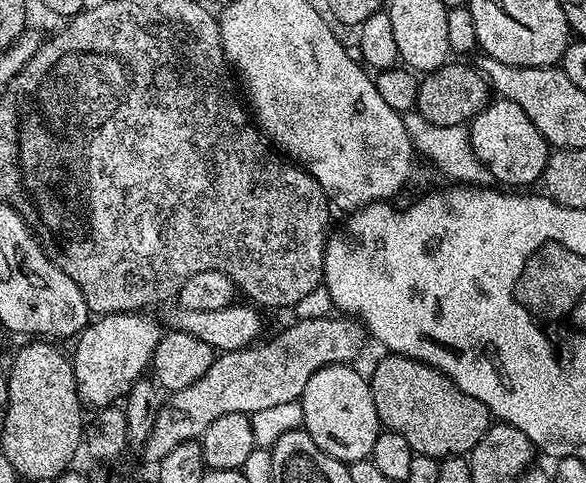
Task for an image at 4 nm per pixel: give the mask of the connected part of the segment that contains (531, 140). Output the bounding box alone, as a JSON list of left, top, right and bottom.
[468,99,551,187]

